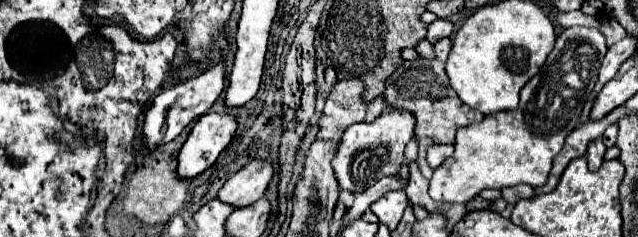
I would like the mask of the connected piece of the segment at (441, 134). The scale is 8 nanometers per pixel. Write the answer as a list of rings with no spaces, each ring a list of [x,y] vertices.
[[[441,39],[433,45],[435,57],[433,59],[415,59],[415,61],[403,61],[399,69],[387,79],[385,91],[383,91],[383,105],[391,109],[403,109],[409,111],[415,117],[415,139],[418,143],[417,165],[421,173],[429,179],[433,175],[433,169],[427,163],[427,149],[431,145],[441,143],[453,143],[455,133],[459,127],[479,123],[483,115],[471,107],[465,107],[463,101],[459,101],[457,93],[451,89],[445,73],[445,61],[451,49],[449,39]]]

